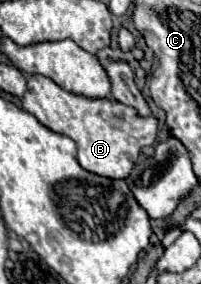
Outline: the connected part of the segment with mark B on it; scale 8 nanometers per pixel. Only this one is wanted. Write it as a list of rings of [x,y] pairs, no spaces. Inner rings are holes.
[[[30,75],[28,89],[22,97],[22,107],[34,115],[42,125],[48,129],[68,135],[78,145],[78,163],[96,175],[110,177],[110,179],[126,179],[130,169],[136,165],[140,149],[144,145],[152,145],[156,141],[156,121],[154,117],[138,117],[134,109],[106,99],[88,99],[74,93],[64,91],[52,79],[44,75]],[[112,117],[120,117],[120,127],[108,127]]]

